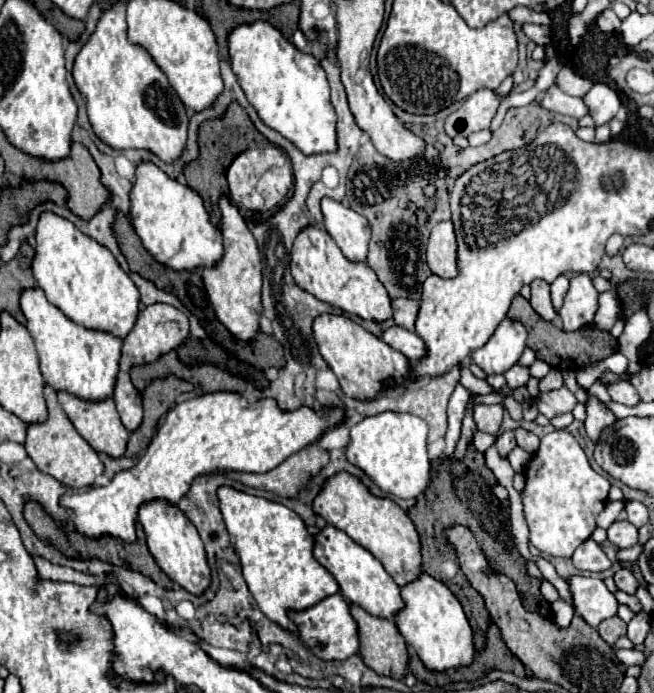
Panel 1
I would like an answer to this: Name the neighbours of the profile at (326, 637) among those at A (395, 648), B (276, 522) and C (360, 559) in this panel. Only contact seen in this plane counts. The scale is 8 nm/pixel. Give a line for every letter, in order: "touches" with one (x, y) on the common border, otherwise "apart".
A: touches (357, 627)
B: touches (306, 609)
C: touches (345, 598)

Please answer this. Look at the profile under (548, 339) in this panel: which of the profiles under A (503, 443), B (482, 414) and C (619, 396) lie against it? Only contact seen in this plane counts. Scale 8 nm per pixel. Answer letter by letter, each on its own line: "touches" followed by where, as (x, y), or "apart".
A: apart
B: apart
C: apart

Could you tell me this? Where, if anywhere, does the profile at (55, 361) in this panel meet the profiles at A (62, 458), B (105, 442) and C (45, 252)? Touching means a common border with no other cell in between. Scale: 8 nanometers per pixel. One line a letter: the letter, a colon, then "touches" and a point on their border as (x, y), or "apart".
A: touches (52, 387)
B: touches (83, 399)
C: touches (74, 321)

